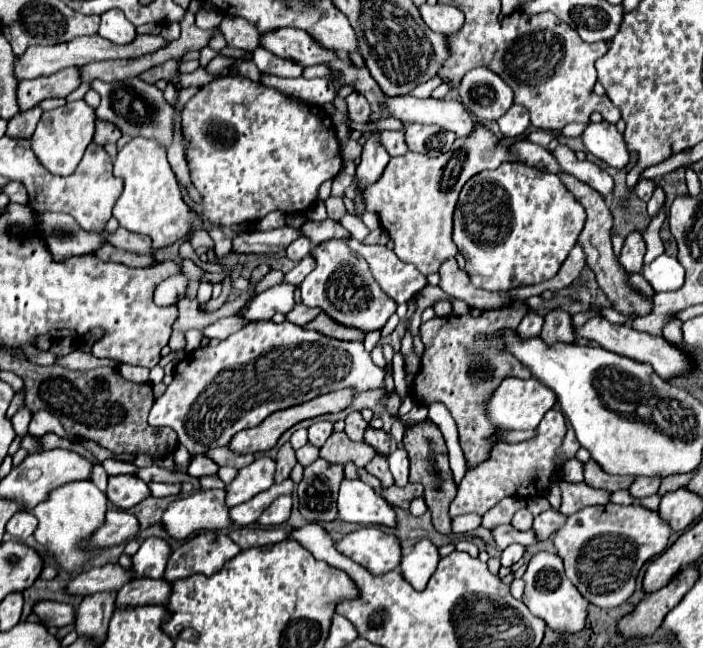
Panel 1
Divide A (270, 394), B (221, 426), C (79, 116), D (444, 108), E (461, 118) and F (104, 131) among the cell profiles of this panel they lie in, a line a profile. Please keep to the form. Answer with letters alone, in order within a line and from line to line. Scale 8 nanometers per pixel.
A B
C
D E
F

